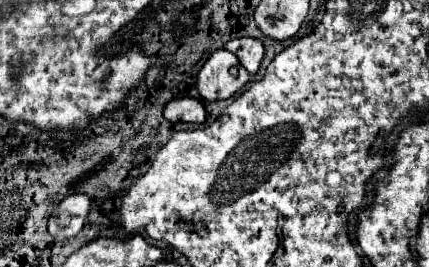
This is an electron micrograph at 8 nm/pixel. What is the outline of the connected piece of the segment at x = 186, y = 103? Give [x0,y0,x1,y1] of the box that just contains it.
[164,98,206,124]

